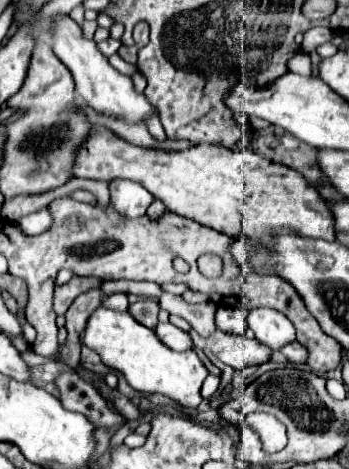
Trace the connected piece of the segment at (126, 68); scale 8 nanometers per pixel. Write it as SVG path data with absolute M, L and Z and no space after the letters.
M117 53L109 57L109 63L111 63L111 65L113 65L113 67L119 71L119 73L123 73L123 75L129 75L129 77L131 77L131 75L137 71L137 67L135 67L135 65L131 65L131 63L123 61L123 59L121 59Z

